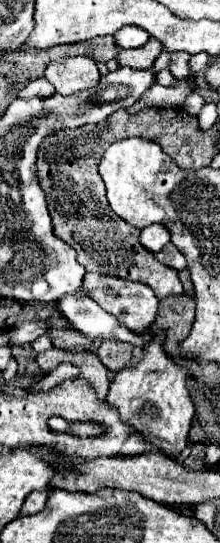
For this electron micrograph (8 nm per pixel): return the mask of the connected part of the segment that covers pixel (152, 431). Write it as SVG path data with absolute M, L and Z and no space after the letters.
M153 334L143 348L143 358L135 366L123 368L115 374L107 402L115 406L121 418L125 418L125 422L129 422L137 432L145 434L161 452L167 456L179 456L179 452L187 446L195 406L187 390L187 370L171 360L161 346L163 342L165 334Z

